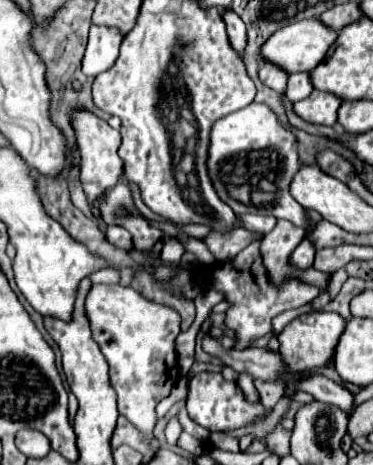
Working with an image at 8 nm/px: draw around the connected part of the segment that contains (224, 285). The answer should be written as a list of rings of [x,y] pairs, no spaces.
[[[251,242],[247,248],[243,248],[233,260],[225,260],[215,266],[199,266],[195,270],[195,280],[203,282],[203,286],[213,288],[225,296],[225,302],[229,302],[229,310],[225,312],[225,326],[235,332],[235,350],[249,348],[255,340],[259,340],[265,334],[273,332],[271,320],[291,308],[299,308],[313,298],[317,298],[319,290],[301,278],[287,276],[281,284],[273,284],[267,268],[263,264],[263,254],[259,242]]]

